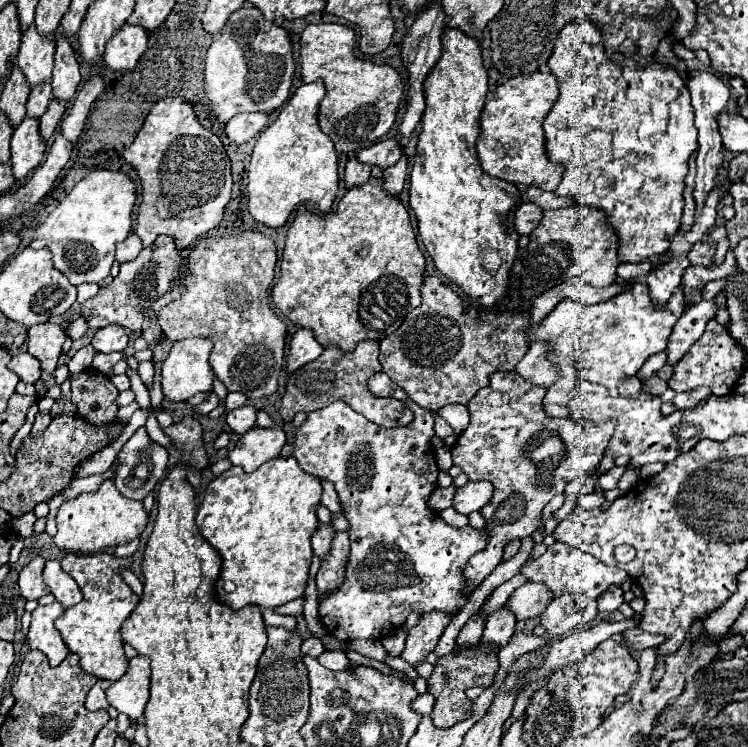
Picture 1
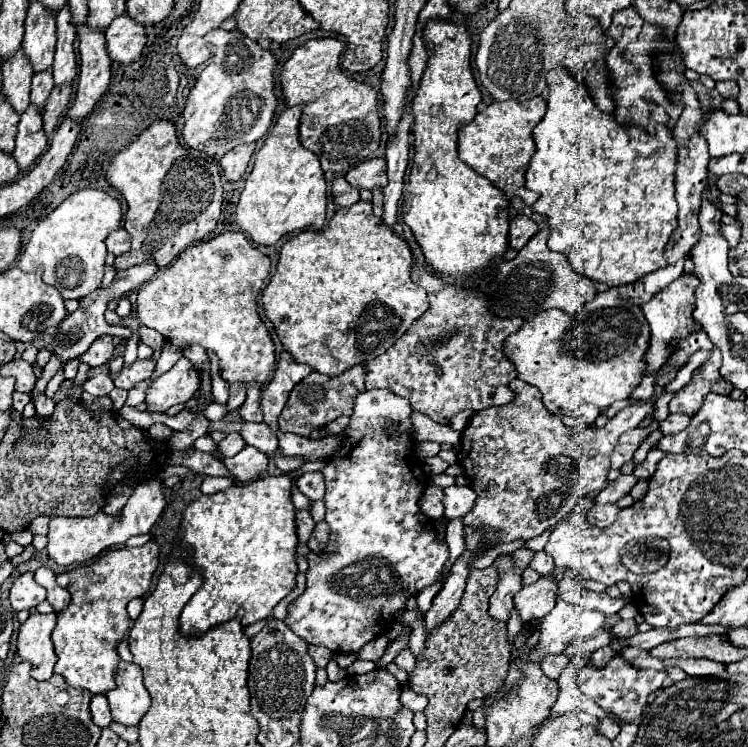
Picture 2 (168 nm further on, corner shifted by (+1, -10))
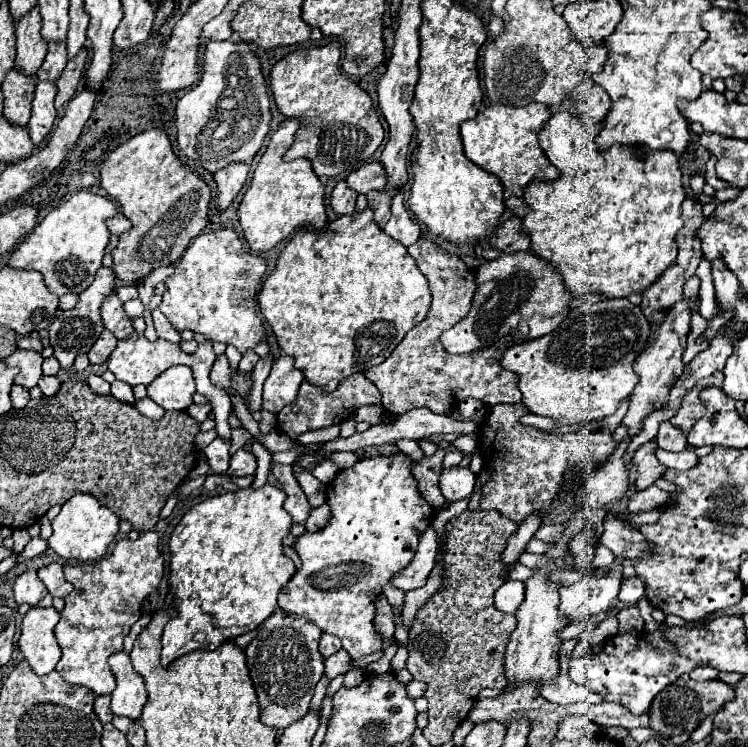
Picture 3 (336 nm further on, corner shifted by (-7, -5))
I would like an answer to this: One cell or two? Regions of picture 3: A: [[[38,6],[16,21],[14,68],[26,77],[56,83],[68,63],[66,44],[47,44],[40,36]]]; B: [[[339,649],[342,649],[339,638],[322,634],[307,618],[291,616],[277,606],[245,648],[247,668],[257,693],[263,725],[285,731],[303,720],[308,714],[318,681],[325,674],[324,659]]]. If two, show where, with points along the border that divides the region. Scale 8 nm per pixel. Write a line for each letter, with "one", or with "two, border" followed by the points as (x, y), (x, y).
A: two, border (48, 44), (47, 52), (36, 71), (36, 77)
B: two, border (322, 634), (318, 639), (317, 649), (324, 658)

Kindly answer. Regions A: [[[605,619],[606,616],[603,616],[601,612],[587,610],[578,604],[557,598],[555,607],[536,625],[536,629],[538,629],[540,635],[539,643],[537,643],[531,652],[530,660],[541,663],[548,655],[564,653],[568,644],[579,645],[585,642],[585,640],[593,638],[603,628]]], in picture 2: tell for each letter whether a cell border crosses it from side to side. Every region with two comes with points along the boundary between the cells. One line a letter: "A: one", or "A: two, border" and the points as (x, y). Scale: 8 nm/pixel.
A: one

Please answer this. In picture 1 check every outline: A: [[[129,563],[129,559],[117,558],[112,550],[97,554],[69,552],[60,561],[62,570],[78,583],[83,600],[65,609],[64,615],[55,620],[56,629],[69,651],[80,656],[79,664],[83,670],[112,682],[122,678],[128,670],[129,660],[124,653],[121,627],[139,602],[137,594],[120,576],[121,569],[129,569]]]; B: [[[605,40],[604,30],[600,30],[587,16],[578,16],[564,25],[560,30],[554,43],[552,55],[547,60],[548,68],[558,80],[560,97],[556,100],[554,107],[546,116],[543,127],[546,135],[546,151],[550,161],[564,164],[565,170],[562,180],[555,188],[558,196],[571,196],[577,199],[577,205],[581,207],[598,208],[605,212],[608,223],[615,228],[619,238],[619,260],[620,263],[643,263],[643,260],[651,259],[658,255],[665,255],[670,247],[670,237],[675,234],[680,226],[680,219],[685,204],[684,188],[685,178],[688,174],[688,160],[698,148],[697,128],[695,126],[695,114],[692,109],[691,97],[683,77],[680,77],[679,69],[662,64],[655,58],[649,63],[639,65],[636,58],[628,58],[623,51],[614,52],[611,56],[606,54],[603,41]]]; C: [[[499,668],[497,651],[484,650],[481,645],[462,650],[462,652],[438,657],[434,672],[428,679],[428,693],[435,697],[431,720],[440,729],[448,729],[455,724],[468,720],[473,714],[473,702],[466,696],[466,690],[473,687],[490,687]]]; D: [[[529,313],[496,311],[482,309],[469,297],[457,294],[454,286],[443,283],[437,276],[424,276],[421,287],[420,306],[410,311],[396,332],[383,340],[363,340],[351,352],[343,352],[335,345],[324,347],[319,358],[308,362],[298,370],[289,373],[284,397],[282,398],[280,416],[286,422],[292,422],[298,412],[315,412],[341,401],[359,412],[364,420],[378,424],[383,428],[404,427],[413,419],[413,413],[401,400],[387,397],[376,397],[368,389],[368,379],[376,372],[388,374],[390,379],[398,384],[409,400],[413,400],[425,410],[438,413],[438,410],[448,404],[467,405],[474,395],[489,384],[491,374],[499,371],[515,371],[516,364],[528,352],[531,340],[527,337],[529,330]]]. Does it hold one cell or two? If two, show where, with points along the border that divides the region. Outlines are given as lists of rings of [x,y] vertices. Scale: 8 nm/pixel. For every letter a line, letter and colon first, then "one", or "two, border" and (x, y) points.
A: one
B: one
C: one
D: two, border (379, 341), (378, 359), (381, 370)

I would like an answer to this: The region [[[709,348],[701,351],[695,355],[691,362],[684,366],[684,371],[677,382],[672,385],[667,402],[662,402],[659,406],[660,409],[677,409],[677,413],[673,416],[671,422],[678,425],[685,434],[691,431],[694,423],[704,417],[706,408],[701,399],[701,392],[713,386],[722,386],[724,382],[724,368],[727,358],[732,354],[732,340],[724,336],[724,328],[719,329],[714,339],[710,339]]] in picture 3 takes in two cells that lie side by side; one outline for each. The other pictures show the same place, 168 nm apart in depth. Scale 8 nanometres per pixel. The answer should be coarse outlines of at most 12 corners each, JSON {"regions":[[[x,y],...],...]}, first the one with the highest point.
{"regions":[[[719,329],[709,348],[695,355],[660,409],[680,409],[699,380],[722,371],[732,340]],[[716,371],[687,392],[671,422],[685,434],[704,417],[701,392],[722,386],[724,374]]]}

